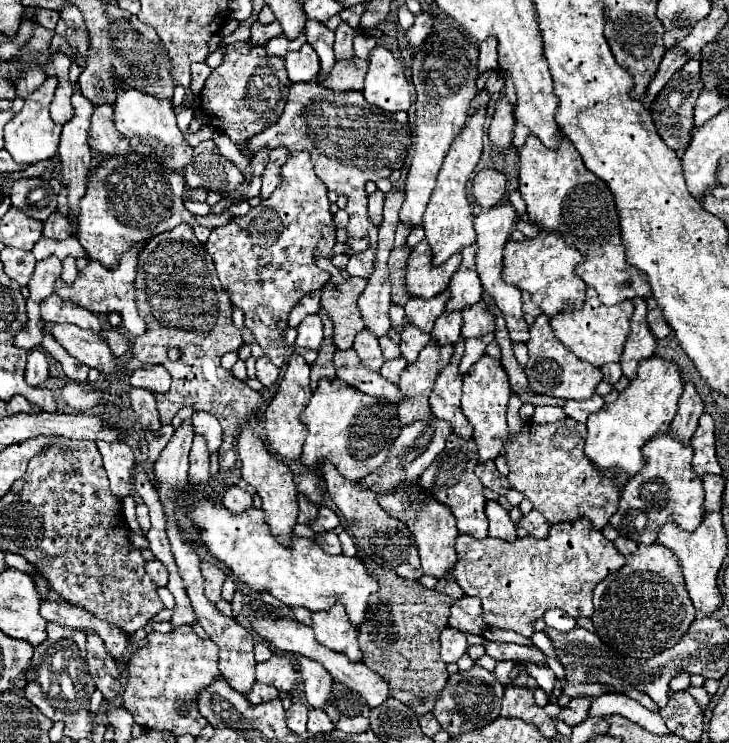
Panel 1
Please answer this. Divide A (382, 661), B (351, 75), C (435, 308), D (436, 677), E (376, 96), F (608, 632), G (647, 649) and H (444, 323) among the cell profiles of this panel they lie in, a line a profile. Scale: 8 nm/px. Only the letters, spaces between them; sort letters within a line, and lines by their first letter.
A D
B
C
E
F G
H

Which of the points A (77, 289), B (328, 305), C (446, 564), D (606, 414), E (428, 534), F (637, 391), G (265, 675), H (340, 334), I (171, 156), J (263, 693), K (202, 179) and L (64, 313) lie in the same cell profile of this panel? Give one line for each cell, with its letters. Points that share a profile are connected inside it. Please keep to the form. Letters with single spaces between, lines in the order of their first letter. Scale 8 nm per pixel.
A
B H
C E
D F
G
I
J
K
L

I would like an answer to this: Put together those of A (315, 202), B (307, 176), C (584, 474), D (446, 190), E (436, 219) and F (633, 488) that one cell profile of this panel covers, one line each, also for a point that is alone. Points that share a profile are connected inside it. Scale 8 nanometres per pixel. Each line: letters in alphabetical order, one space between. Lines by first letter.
A B
C
D E
F

